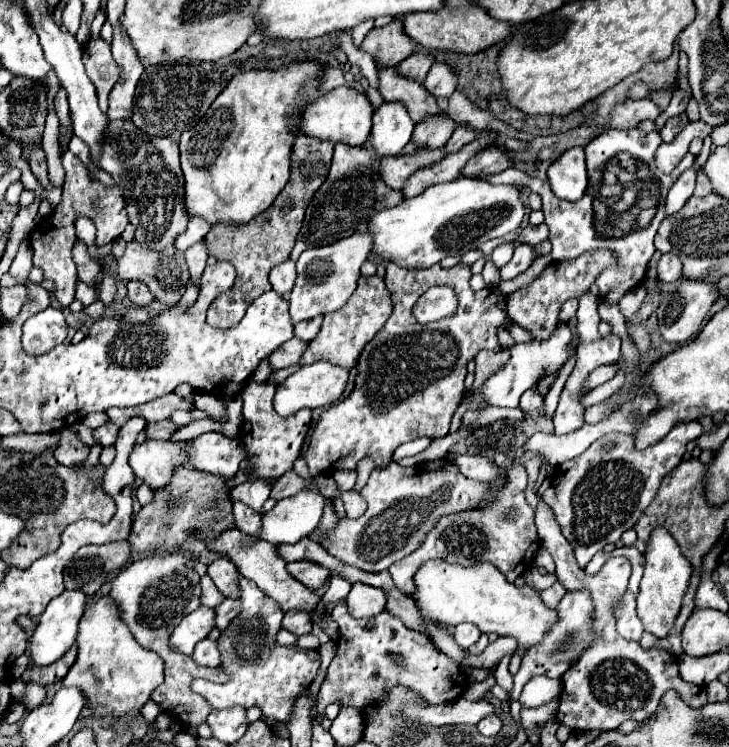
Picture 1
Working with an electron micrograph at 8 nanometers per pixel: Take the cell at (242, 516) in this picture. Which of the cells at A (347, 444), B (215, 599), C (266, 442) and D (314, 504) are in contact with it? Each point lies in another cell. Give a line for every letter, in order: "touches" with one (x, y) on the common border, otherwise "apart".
A: apart
B: apart
C: apart
D: touches (260, 527)

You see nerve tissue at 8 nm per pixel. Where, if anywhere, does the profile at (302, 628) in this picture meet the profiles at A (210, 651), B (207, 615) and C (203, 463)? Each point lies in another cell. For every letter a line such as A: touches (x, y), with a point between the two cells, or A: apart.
A: apart
B: apart
C: apart

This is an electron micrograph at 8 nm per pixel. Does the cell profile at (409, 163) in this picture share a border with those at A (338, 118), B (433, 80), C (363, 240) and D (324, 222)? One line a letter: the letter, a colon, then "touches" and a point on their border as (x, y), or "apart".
A: apart
B: apart
C: apart
D: touches (384, 180)

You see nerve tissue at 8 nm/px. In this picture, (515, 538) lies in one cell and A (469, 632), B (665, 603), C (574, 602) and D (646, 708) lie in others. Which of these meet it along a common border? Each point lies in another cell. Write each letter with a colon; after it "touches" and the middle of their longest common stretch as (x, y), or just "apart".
A: apart
B: apart
C: apart
D: touches (536, 529)

